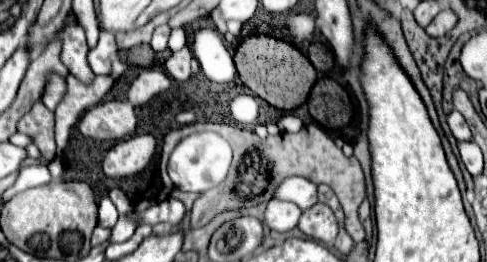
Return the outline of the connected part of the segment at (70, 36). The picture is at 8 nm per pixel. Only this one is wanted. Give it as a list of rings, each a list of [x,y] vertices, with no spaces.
[[[73,21],[71,25],[65,27],[63,35],[63,63],[67,65],[69,73],[75,75],[77,79],[81,79],[83,83],[89,83],[95,75],[87,65],[87,41],[85,41],[85,29],[79,25],[79,21]]]

